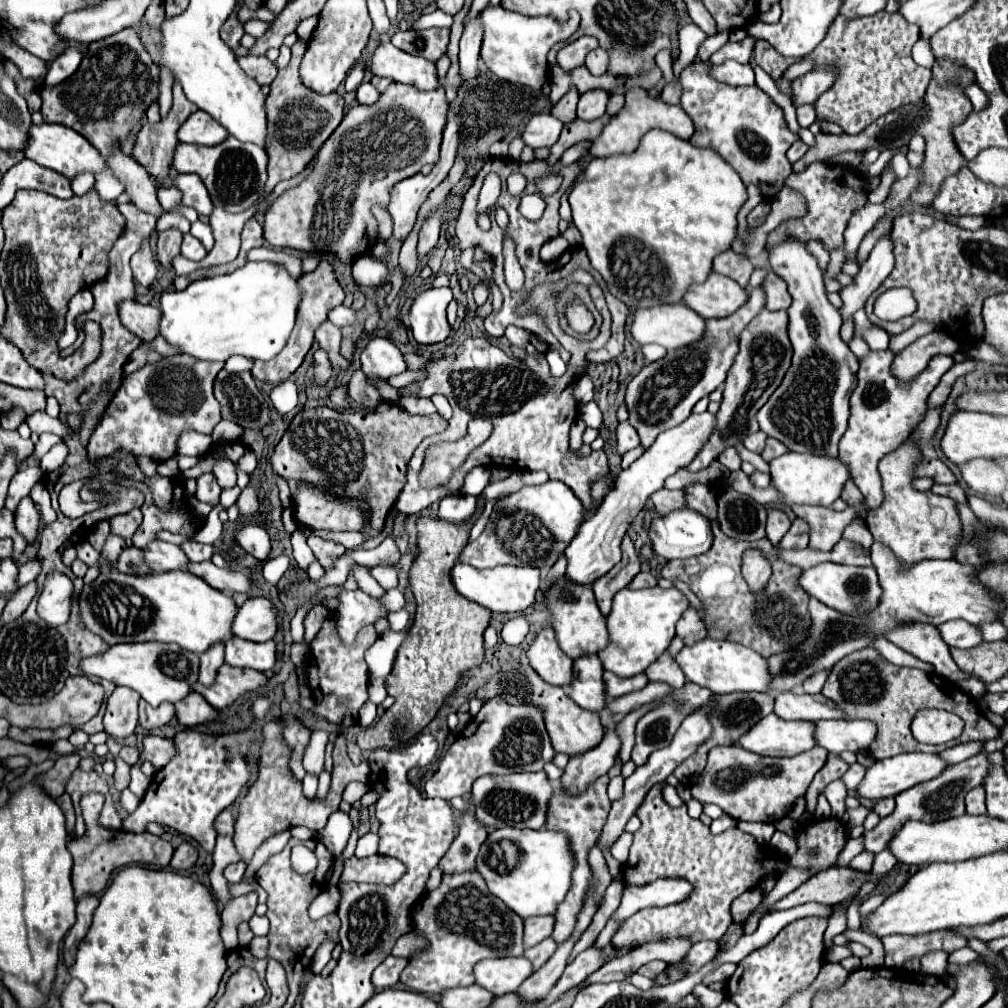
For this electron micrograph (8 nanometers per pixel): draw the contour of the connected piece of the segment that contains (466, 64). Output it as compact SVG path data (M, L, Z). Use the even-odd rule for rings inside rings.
M475 15L465 25L465 31L463 31L461 43L459 43L459 63L461 63L463 79L473 79L477 75L481 39L483 39L483 25L479 23L479 15Z

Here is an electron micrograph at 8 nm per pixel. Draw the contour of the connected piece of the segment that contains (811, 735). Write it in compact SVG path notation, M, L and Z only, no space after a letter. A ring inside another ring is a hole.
M775 713L763 717L739 741L741 747L767 757L793 757L815 747L815 723L785 721Z

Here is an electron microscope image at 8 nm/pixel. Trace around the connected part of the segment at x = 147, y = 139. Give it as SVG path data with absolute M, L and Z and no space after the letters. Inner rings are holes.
M179 83L173 85L173 105L167 113L165 119L157 121L157 123L145 123L139 133L137 133L137 139L135 139L135 147L133 147L133 159L143 165L151 177L157 179L157 185L161 185L165 181L165 177L169 175L169 169L171 169L171 155L175 153L175 147L179 145L179 139L177 139L177 131L179 127L187 121L187 117L191 113L197 111L197 105L189 103L187 97L183 95L183 89L179 87Z

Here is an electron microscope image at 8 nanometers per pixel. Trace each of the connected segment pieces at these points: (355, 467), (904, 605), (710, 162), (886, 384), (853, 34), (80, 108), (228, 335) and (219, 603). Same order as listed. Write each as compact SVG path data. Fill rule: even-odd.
M381 403L381 411L375 413L359 413L359 411L335 411L329 407L307 407L301 409L289 429L285 431L285 435L281 437L281 441L277 443L273 455L271 455L271 465L275 469L277 475L281 475L283 479L293 479L293 481L305 481L311 485L317 485L329 493L335 493L343 499L361 499L371 507L371 517L369 517L369 525L375 531L381 531L387 519L387 513L393 509L395 499L399 497L403 485L405 485L405 471L407 471L407 463L413 455L413 451L417 449L417 445L435 433L441 433L447 429L447 421L439 415L409 415L405 413L399 405L395 403Z
M873 543L871 559L879 573L879 583L883 589L881 603L875 611L861 617L847 617L831 607L825 607L816 598L809 599L811 613L811 631L803 645L793 651L779 653L769 657L769 671L773 677L771 691L789 691L795 685L803 683L809 675L831 669L845 655L867 647L875 637L907 621L921 621L931 625L941 625L953 619L965 619L973 625L999 621L999 603L991 599L991 591L983 587L977 579L977 571L965 563L951 561L921 561L911 567L903 567L899 559L881 543Z
M651 129L631 155L593 159L585 169L585 179L595 179L595 185L575 185L569 193L573 223L581 231L591 265L601 273L607 289L633 309L681 303L689 285L703 283L715 255L731 249L737 237L737 213L747 201L747 189L737 171L715 151L699 149L661 129Z
M885 349L885 351L869 351L859 361L857 387L851 393L849 427L839 441L839 459L849 465L851 477L865 497L863 507L867 509L875 509L883 503L881 477L877 473L879 459L909 439L909 435L925 417L929 393L935 389L945 371L953 365L951 355L935 355L927 365L927 369L915 381L903 383L889 373L893 357L895 355L889 349Z
M879 11L871 17L859 17L859 19L847 19L843 15L837 15L825 39L807 56L814 62L813 69L830 65L837 69L835 83L813 105L817 111L817 119L837 123L845 133L855 135L861 133L867 125L871 125L877 117L901 105L921 101L927 83L931 81L931 69L925 69L911 59L911 47L917 39L919 39L919 27L907 23L899 13Z
M123 29L107 39L91 43L79 69L67 81L63 81L57 87L43 87L41 115L43 115L43 121L47 121L47 123L59 123L59 125L75 129L77 133L83 133L83 137L103 157L109 157L113 153L113 147L117 147L121 143L121 139L129 135L133 125L147 111L149 103L155 101L157 97L159 97L159 69L151 61L151 55L147 55L147 49L143 47L143 41L139 39L137 31Z
M269 261L245 263L231 275L201 279L191 283L185 291L163 293L161 335L171 345L181 347L181 353L205 361L225 363L231 355L269 361L287 343L287 337L295 325L299 299L299 283L283 265Z
M101 569L93 585L85 585L81 593L81 621L99 635L107 645L161 641L177 643L187 651L203 653L215 643L225 643L233 637L231 623L237 605L233 597L213 587L189 571L167 571L145 577L125 575L117 569Z

